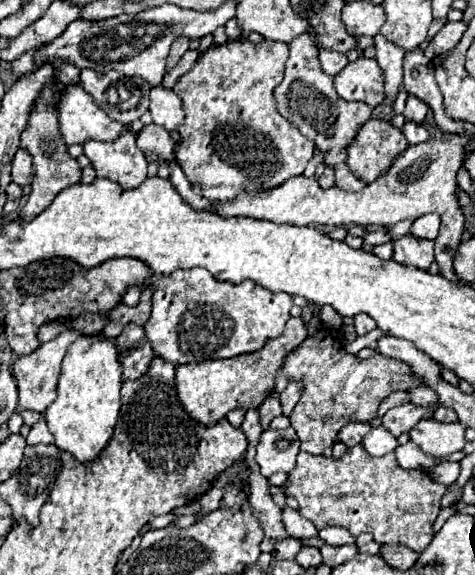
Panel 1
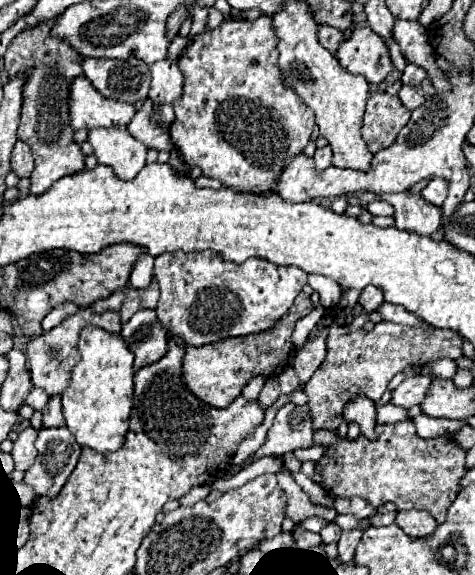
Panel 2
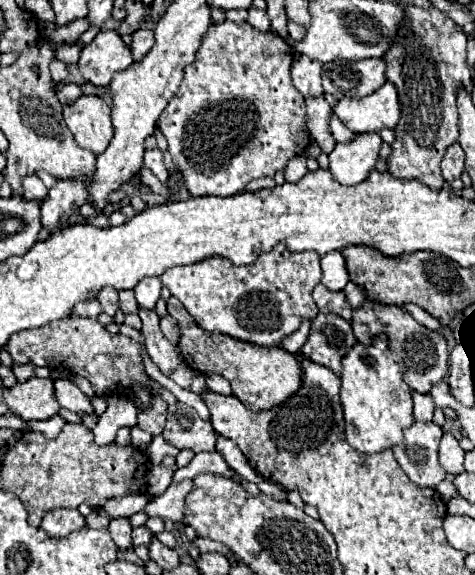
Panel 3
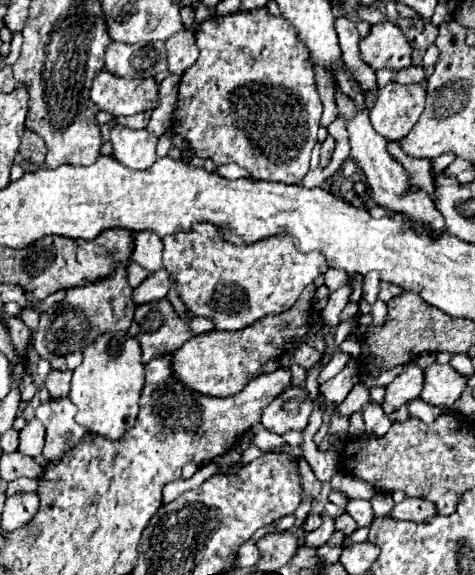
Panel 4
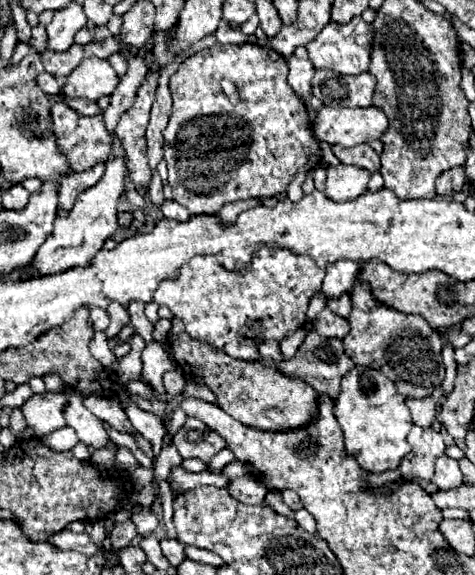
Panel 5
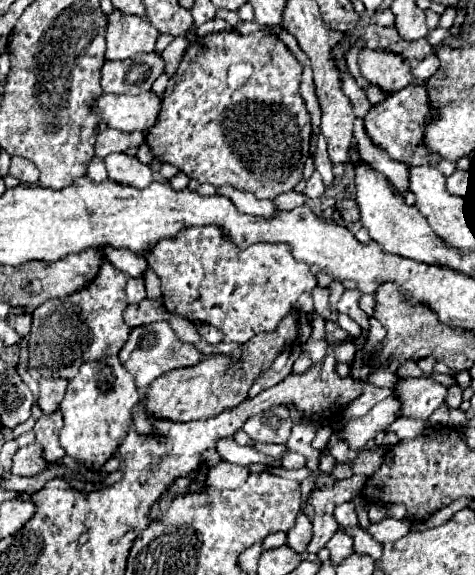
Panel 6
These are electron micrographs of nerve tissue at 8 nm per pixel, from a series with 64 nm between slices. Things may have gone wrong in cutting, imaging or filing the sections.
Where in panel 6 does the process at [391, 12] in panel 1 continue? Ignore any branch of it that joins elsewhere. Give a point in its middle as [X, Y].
[410, 21]

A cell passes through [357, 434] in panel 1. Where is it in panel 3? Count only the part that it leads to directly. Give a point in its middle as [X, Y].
[121, 413]

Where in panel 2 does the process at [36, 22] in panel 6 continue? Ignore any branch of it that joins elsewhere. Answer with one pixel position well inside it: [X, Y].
[50, 64]

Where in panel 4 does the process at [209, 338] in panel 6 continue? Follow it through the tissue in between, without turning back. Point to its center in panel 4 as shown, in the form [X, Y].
[199, 325]

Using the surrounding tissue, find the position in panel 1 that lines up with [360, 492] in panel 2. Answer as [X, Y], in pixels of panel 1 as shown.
[340, 521]

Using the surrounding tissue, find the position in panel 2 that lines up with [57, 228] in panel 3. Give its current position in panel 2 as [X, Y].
[417, 228]

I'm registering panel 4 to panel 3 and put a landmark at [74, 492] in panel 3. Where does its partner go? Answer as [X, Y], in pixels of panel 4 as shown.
[408, 477]

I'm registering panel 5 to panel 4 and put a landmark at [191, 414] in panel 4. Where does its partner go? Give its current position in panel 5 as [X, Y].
[289, 445]

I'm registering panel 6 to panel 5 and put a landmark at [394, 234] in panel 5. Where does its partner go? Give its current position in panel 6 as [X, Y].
[77, 220]

